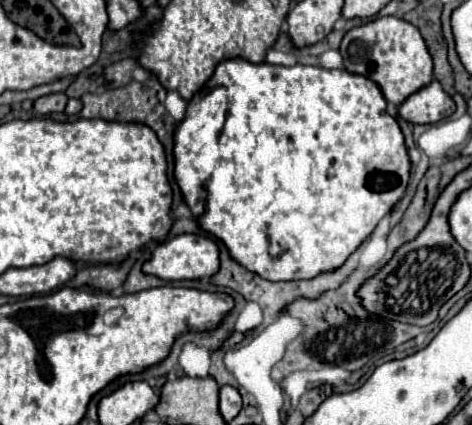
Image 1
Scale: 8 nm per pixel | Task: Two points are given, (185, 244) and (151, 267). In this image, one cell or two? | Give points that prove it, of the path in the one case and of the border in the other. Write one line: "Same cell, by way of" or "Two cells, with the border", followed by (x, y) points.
Same cell, by way of (169, 248), (158, 257)

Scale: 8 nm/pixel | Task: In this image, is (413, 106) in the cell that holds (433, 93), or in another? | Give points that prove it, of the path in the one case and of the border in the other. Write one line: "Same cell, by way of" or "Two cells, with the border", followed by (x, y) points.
Same cell, by way of (424, 98)

